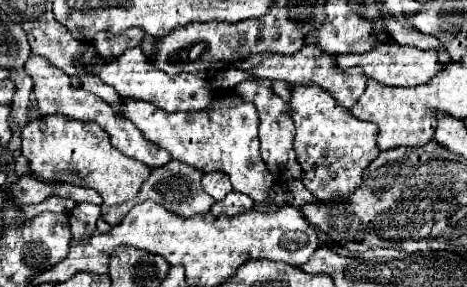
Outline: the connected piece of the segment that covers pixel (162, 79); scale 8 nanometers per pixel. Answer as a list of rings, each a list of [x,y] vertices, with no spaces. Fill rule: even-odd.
[[[128,48],[124,50],[124,54],[120,54],[120,58],[108,58],[108,60],[96,54],[96,58],[92,58],[92,74],[96,74],[108,86],[116,88],[120,96],[130,96],[136,100],[150,102],[154,106],[160,106],[164,112],[206,110],[212,100],[212,86],[208,80],[202,80],[196,74],[168,76],[166,72],[156,70],[140,48]]]

